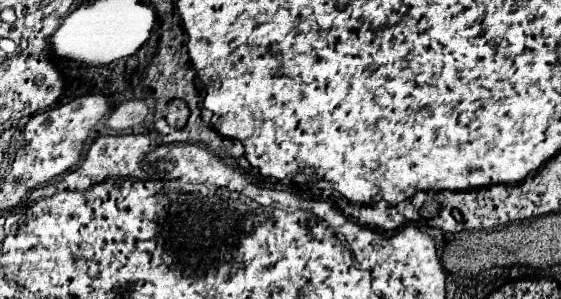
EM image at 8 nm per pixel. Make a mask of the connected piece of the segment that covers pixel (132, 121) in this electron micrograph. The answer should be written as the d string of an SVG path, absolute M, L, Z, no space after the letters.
M130 100L130 102L124 102L120 104L112 114L110 118L106 120L106 126L110 130L130 130L138 124L144 122L144 118L148 116L148 106L142 102L142 100Z

